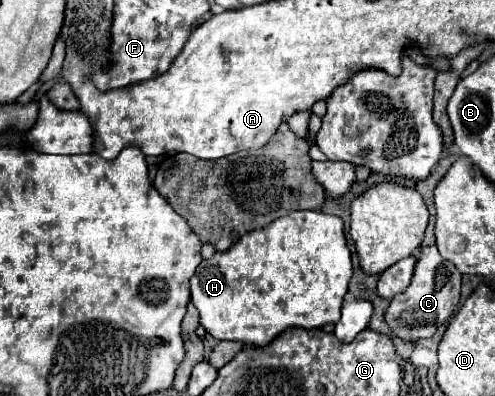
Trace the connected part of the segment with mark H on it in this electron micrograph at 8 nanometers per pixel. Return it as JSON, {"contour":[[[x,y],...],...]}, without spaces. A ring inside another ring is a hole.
{"contour":[[[292,211],[286,217],[280,217],[276,221],[272,221],[266,229],[256,229],[256,231],[248,231],[244,233],[230,251],[222,251],[222,253],[214,253],[210,259],[202,261],[190,281],[192,287],[192,303],[196,305],[196,309],[200,311],[200,325],[218,341],[242,341],[242,343],[250,343],[256,347],[264,347],[270,341],[274,341],[278,335],[282,335],[286,329],[290,327],[302,327],[302,329],[320,329],[326,323],[338,323],[340,319],[340,307],[342,307],[342,299],[348,291],[348,281],[352,277],[352,255],[350,249],[346,245],[346,237],[344,237],[344,227],[342,227],[342,219],[336,215],[326,215],[322,211]]]}

